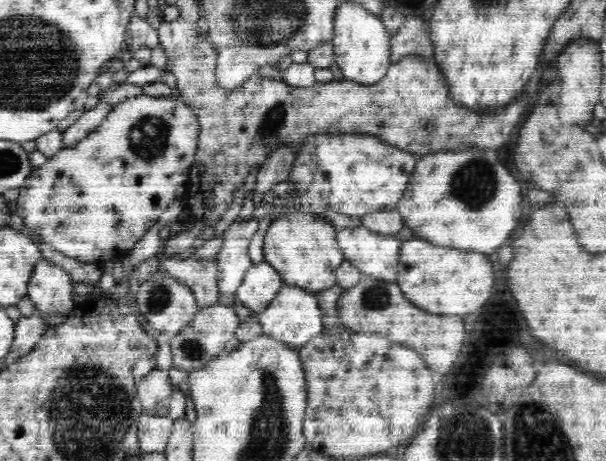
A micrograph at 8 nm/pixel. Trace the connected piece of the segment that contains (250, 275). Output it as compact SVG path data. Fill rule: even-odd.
M263 261L246 271L242 285L238 287L234 297L240 299L244 307L257 313L268 307L283 285L279 271Z

